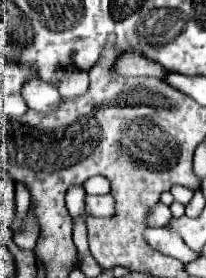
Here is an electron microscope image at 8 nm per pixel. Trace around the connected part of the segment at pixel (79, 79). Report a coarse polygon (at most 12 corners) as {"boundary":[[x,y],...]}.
{"boundary":[[68,70],[56,88],[70,98],[88,90],[84,70]]}

